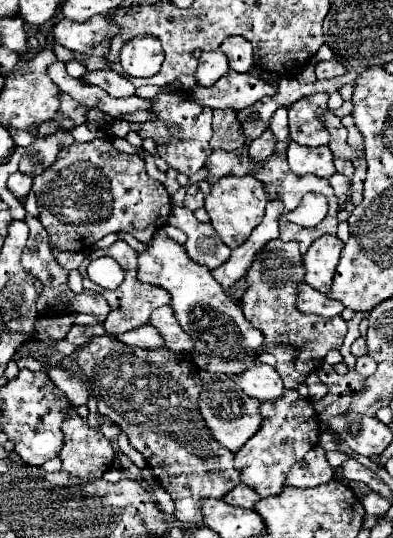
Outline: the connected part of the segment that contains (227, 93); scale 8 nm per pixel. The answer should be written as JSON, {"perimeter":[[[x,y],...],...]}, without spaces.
{"perimeter":[[[226,72],[212,88],[196,86],[192,90],[192,100],[210,106],[210,108],[234,108],[244,110],[258,102],[264,96],[274,96],[278,90],[270,86],[270,82],[262,82],[262,78],[238,72]]]}

